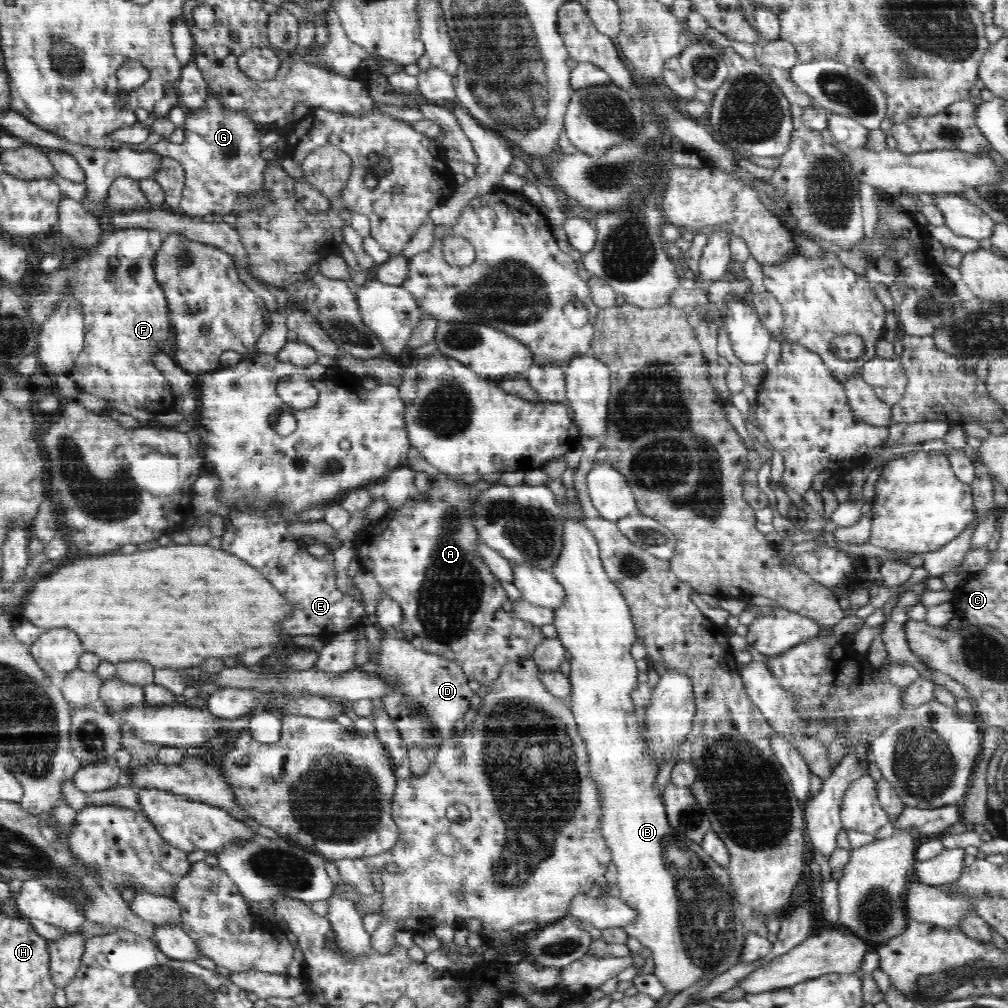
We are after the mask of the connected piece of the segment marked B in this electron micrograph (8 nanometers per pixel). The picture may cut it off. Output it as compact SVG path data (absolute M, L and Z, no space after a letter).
M565 488L565 499L557 502L565 520L563 547L558 560L551 566L552 574L566 591L564 604L555 609L552 624L558 631L558 639L572 657L569 674L571 693L567 702L575 717L580 737L586 743L590 775L598 787L598 801L602 811L600 829L610 847L611 861L618 871L616 884L621 893L620 898L638 911L638 918L623 929L628 936L633 936L650 949L654 960L653 974L660 980L666 993L678 994L702 977L721 975L739 962L747 934L742 925L742 904L735 899L736 893L728 870L716 864L700 844L676 832L668 822L661 797L664 786L659 787L660 793L654 787L659 769L653 761L653 754L645 752L642 737L644 722L634 714L630 698L632 689L639 683L636 661L630 654L636 639L635 625L621 590L612 583L602 565L596 537L584 523L572 519L568 513L568 508L576 504L579 504L576 489Z

